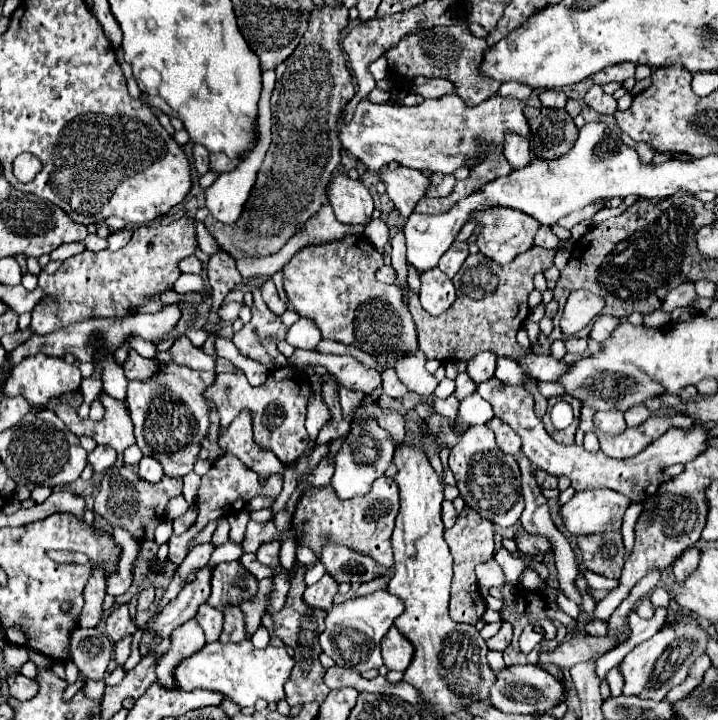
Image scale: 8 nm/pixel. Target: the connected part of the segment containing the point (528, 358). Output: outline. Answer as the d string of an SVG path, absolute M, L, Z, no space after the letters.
M530 350L528 354L524 354L524 358L518 360L518 364L532 376L544 382L554 382L564 370L566 370L566 362L560 362L556 358L552 358L550 354L536 354L534 350Z

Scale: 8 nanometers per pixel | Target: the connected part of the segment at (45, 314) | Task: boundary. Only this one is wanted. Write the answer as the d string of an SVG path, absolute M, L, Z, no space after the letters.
M178 218L176 222L168 226L138 226L130 238L130 242L120 248L118 252L110 250L100 250L100 252L90 252L84 250L78 256L68 258L68 262L62 262L62 266L54 274L40 272L38 274L38 288L44 292L44 300L36 304L32 310L32 330L36 334L50 334L62 328L68 328L70 324L84 322L90 318L126 318L130 314L136 314L138 304L146 304L154 300L154 296L160 296L168 290L172 290L174 282L182 274L178 264L180 260L192 256L198 248L196 242L196 224L194 218Z

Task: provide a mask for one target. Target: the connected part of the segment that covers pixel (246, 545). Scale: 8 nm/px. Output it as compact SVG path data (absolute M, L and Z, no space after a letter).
M254 520L248 522L248 528L246 528L246 536L242 540L242 550L244 552L256 552L258 546L262 542L270 542L276 538L276 528L274 528L274 522L268 522L268 524L258 524Z

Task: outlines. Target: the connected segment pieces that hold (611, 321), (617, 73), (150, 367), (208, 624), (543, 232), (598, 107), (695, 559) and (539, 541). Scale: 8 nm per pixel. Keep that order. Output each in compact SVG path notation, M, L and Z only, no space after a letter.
M598 316L598 320L592 326L590 338L596 342L602 342L604 338L608 338L608 332L612 332L618 326L618 320L612 316Z
M620 62L616 66L610 66L608 70L600 70L600 74L592 76L592 80L600 86L606 82L624 82L626 78L634 76L634 70L636 70L636 66L632 62Z
M130 348L126 362L122 364L124 374L128 380L140 380L146 382L150 378L154 378L160 370L160 362L156 362L154 358L142 358L134 348Z
M202 604L198 608L198 614L196 614L196 622L200 624L200 628L204 630L204 636L206 636L206 642L214 642L220 634L220 626L224 622L224 616L220 614L220 610L208 606L208 604Z
M540 226L540 230L536 232L536 236L534 236L534 244L536 246L542 246L542 248L558 248L558 244L560 244L560 240L558 240L558 236L552 232L552 226Z
M596 84L586 92L584 102L586 102L592 110L596 110L596 112L600 112L600 114L614 114L614 112L616 112L616 100L614 100L612 96L604 94L602 88L596 86Z
M692 548L692 550L686 550L674 564L674 576L676 576L676 582L684 582L688 578L688 574L692 574L696 568L698 568L698 562L700 562L700 550L698 548Z
M520 530L518 538L516 538L516 544L518 544L518 550L522 550L524 554L550 554L550 542L546 538L540 538L540 536L530 536L526 534L524 530Z

